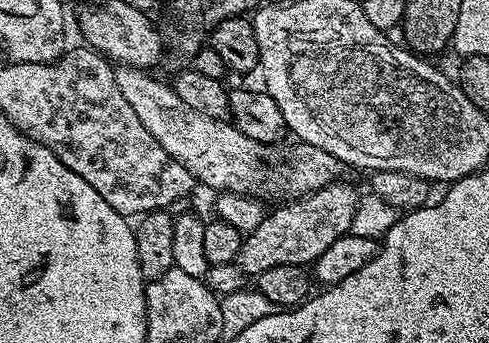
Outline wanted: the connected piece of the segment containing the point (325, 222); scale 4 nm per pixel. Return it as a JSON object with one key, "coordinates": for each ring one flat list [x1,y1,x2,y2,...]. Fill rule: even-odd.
{"coordinates":[[338,179,330,182,329,185,324,186,322,189,315,190,308,196,290,200,287,203,290,205,281,205,274,213,273,210,266,212,264,219,259,223,259,227,255,227,255,231,251,231,242,240,241,250,235,262,236,268,242,274,256,275,267,271,271,267,283,267,283,263,306,267,312,266,317,257,323,255,323,251,327,251,327,247,331,247,331,243,335,243,335,239,339,239,349,232,351,219,355,219,358,200,359,193,356,193,345,182,345,179]]}

